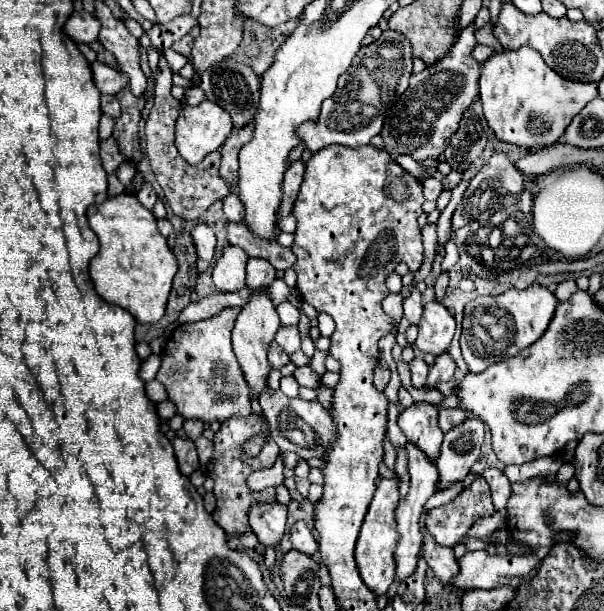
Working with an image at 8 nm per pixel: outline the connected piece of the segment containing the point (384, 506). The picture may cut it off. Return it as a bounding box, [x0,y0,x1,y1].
[356,475,400,595]

